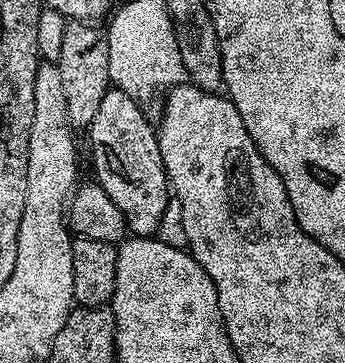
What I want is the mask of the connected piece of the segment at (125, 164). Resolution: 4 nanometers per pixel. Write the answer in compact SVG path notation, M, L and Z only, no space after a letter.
M110 87L99 99L99 111L87 130L89 149L93 152L93 173L96 184L111 195L111 203L123 211L125 228L135 237L153 237L157 220L171 205L169 176L163 167L154 122L145 118L137 98L116 87Z

